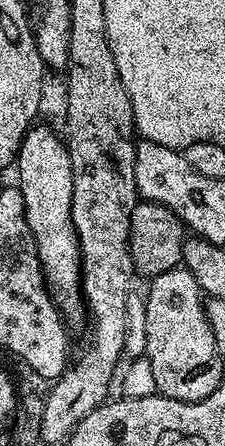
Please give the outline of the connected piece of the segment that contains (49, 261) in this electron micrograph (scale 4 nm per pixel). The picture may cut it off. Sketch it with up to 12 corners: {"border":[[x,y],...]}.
{"border":[[43,122],[18,147],[16,186],[46,289],[83,323],[72,162]]}

